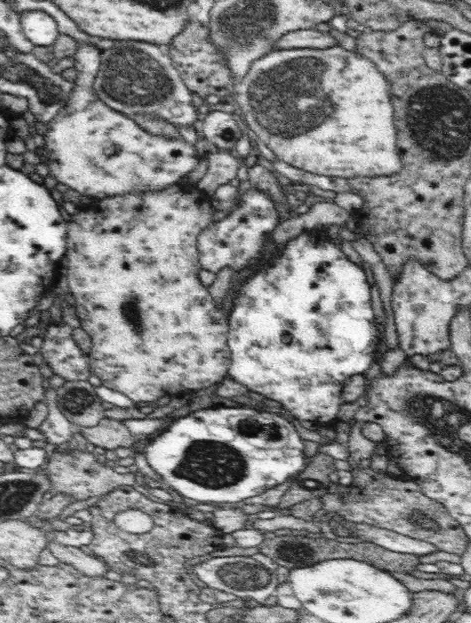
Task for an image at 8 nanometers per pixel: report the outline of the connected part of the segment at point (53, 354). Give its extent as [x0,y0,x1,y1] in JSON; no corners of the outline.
[39,321,92,382]

